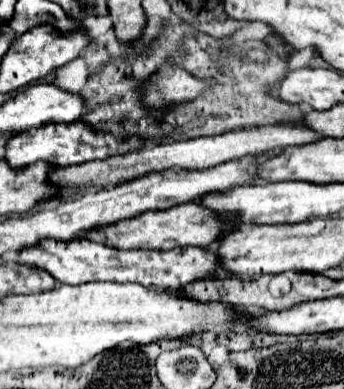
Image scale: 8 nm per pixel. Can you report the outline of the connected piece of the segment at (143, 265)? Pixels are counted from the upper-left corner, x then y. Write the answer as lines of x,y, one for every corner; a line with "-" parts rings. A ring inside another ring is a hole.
45,238
37,246
29,246
21,250
17,260
19,264
33,266
39,270
49,272
63,284
81,284
81,282
95,282
95,280
109,280
109,282
129,282
129,280
143,280
141,286
161,288
161,290
181,290
183,286
217,274
217,258
209,250
201,248
173,248
167,252
157,250
113,250
99,242
87,238
71,238
69,242
57,242
53,238

